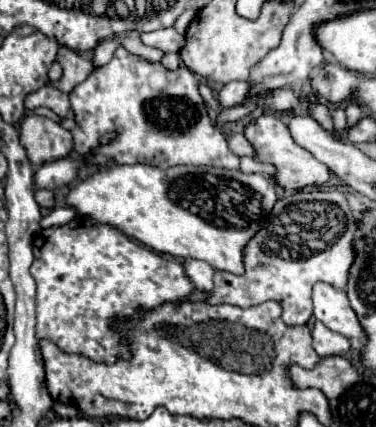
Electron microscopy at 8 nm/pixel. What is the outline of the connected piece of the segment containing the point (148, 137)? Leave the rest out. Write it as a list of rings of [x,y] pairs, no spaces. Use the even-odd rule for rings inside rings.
[[[119,46],[111,62],[95,68],[69,98],[77,120],[77,128],[71,132],[75,152],[89,166],[103,168],[111,160],[115,164],[141,162],[157,168],[177,164],[239,168],[239,156],[231,152],[227,138],[209,118],[199,94],[199,78],[185,66],[169,72],[161,64],[145,64],[145,60]],[[107,132],[115,132],[115,138],[103,144],[101,138]]]

